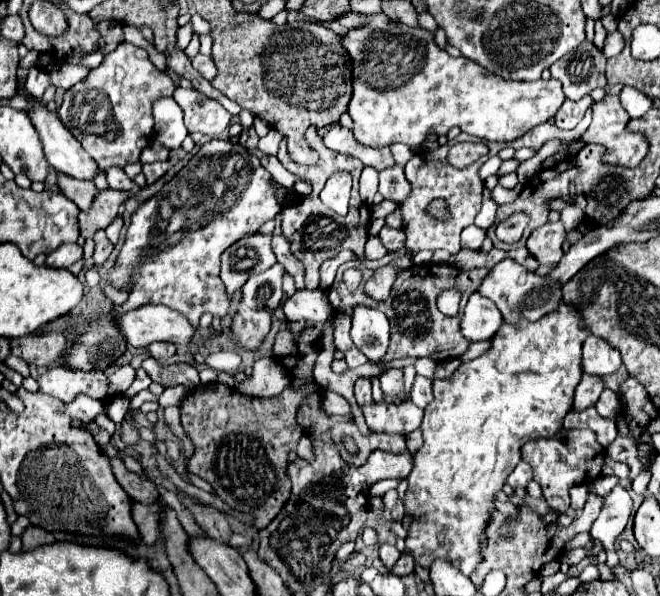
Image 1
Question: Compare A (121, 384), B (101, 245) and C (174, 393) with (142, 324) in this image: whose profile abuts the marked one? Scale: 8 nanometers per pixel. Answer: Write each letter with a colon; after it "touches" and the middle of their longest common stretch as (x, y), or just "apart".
A: apart
B: apart
C: apart

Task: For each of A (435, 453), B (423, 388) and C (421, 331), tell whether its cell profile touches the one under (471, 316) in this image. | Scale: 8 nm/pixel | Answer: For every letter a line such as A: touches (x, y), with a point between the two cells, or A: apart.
A: touches (498, 329)
B: apart
C: touches (461, 330)

